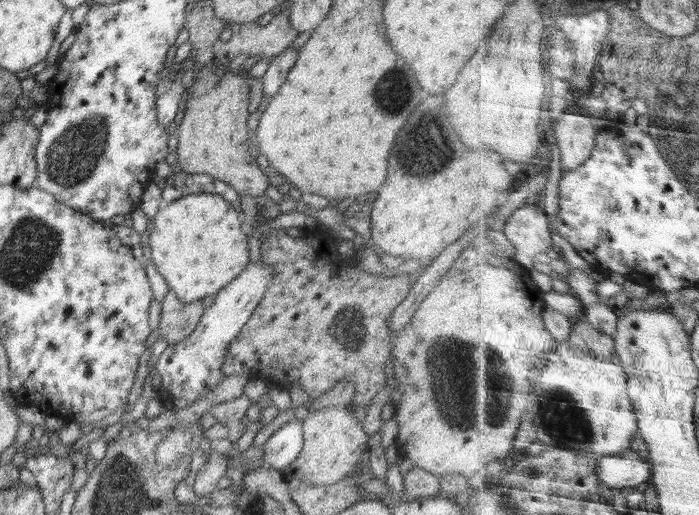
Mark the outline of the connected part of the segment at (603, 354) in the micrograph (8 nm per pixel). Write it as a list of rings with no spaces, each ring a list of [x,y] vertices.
[[[585,313],[574,321],[573,326],[570,341],[574,346],[603,359],[612,358],[616,348],[615,337],[594,328]]]

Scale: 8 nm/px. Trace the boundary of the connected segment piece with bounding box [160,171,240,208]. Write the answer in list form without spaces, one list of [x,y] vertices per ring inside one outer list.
[[[180,171],[166,179],[166,186],[161,190],[160,208],[189,194],[212,193],[225,198],[234,208],[238,206],[239,194],[226,182],[206,174],[187,174]]]

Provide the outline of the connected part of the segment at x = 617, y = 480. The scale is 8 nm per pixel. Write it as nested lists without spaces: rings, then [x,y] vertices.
[[[632,448],[625,453],[600,458],[599,475],[613,490],[636,490],[653,476],[652,463]]]

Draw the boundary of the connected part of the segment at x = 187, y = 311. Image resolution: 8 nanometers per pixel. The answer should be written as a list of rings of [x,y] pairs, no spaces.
[[[172,289],[164,295],[161,306],[159,336],[165,338],[168,344],[180,342],[192,334],[206,310],[202,300],[184,302]]]

